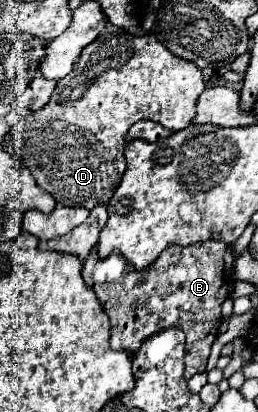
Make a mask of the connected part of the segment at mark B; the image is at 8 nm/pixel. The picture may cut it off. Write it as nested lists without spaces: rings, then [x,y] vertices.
[[[223,241],[169,247],[153,265],[139,271],[139,277],[133,283],[135,269],[131,269],[129,261],[121,255],[99,259],[93,247],[89,259],[83,263],[83,279],[97,293],[97,299],[111,321],[111,349],[133,355],[147,337],[167,327],[179,327],[187,335],[187,379],[191,379],[207,367],[209,351],[221,325],[221,303],[229,297],[229,277],[231,283],[235,281],[233,261],[231,247]]]

